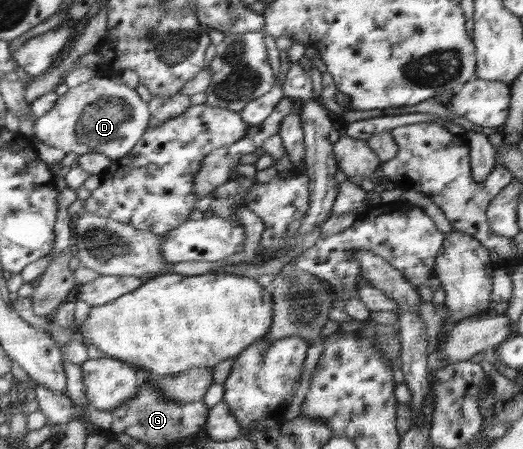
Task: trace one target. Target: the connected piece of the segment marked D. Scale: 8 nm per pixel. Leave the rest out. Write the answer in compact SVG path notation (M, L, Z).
M119 76L94 77L89 82L71 88L61 95L53 110L35 119L31 133L34 138L39 138L43 144L64 150L66 154L73 152L77 156L83 156L89 152L99 152L99 154L105 154L114 161L125 156L135 146L145 129L148 128L150 120L148 103L139 97L136 90L122 84Z

